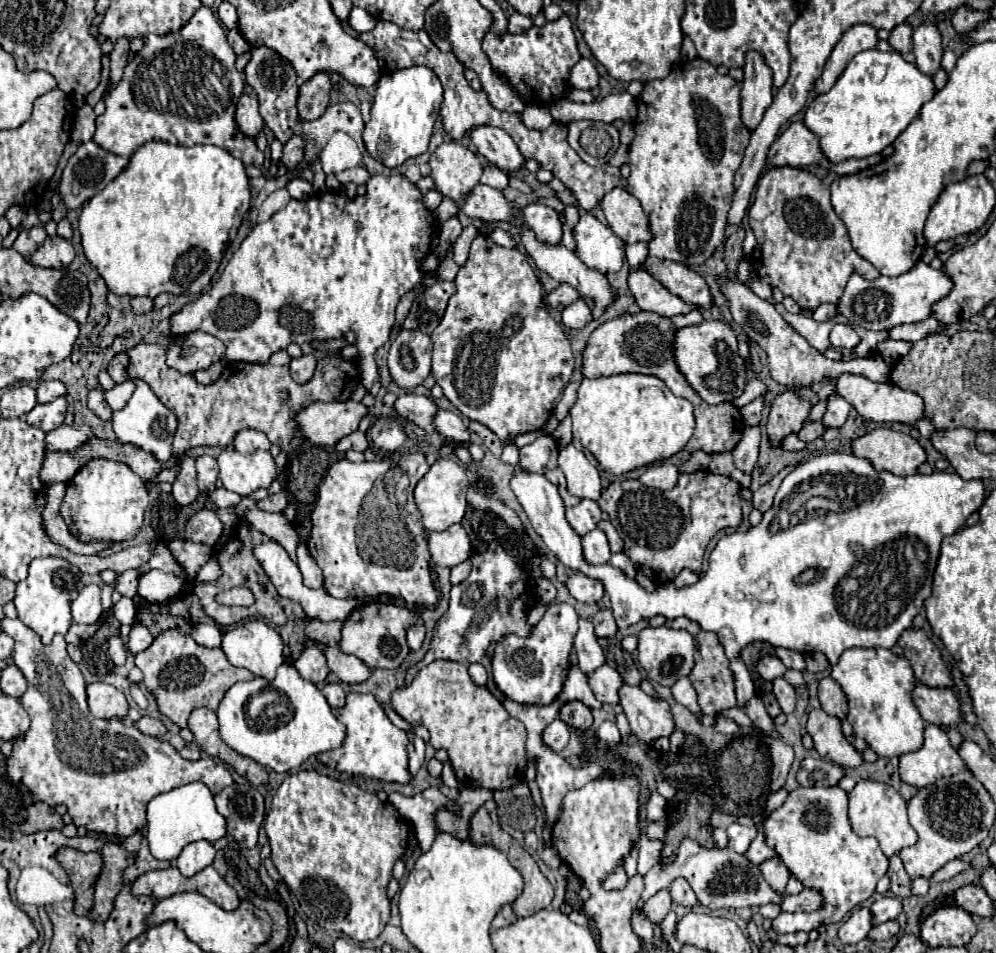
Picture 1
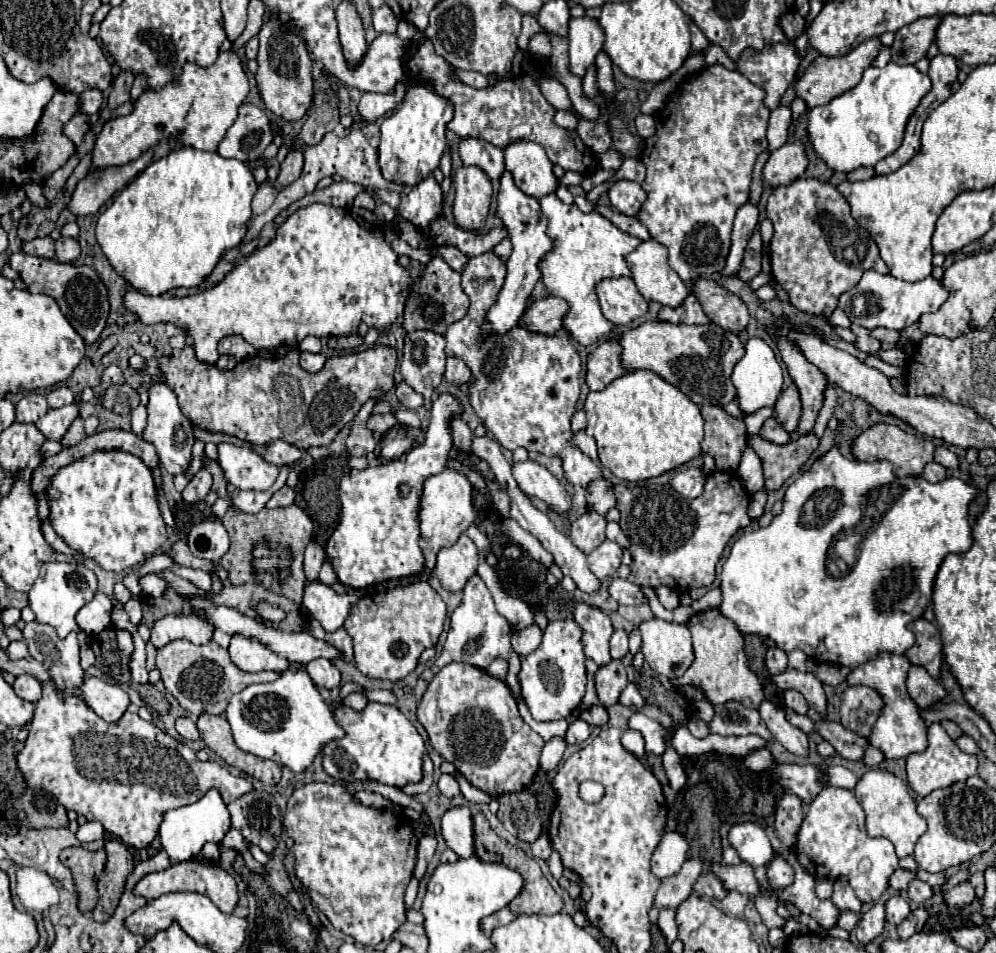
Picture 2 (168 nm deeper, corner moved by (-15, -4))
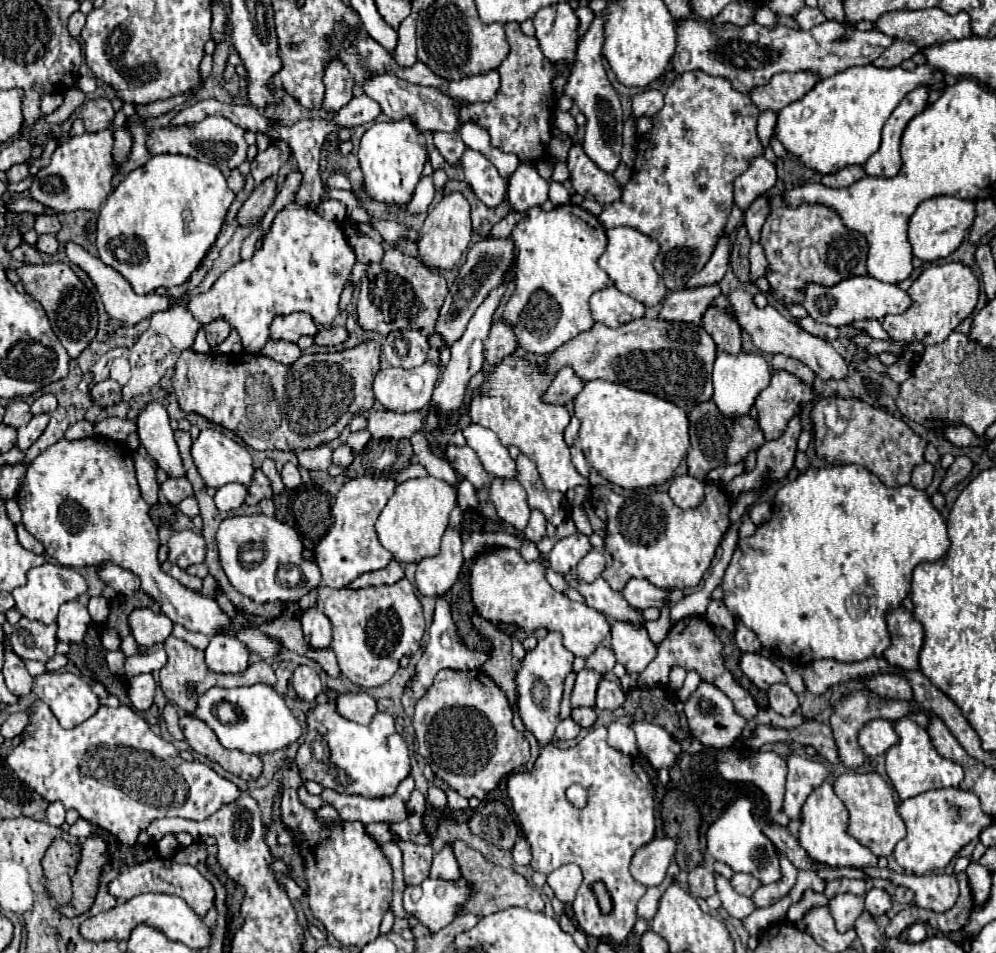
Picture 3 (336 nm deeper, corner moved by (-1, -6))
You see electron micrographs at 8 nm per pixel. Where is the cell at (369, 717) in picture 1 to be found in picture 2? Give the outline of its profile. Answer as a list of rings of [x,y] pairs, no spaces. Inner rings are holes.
[[[370,702],[364,712],[348,706],[334,708],[334,720],[344,728],[346,736],[332,740],[322,748],[322,766],[334,780],[378,780],[388,786],[402,788],[422,780],[422,758],[426,752],[424,740],[414,724],[396,708]]]

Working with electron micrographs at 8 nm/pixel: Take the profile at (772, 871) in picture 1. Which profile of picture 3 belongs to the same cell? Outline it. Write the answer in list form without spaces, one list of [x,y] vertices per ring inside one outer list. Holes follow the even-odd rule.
[[[734,874],[734,878],[730,882],[736,892],[740,892],[742,896],[748,896],[748,898],[762,886],[762,882],[758,882],[758,878],[754,878],[752,874]]]

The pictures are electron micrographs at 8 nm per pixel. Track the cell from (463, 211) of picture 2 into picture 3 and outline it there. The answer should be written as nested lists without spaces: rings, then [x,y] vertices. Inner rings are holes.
[[[450,192],[446,194],[436,208],[428,214],[424,226],[420,228],[420,242],[418,242],[418,250],[420,256],[424,258],[424,262],[432,268],[438,270],[450,270],[454,264],[458,264],[458,260],[462,258],[464,250],[470,244],[470,236],[472,236],[472,224],[470,224],[470,204],[464,198],[462,192]]]

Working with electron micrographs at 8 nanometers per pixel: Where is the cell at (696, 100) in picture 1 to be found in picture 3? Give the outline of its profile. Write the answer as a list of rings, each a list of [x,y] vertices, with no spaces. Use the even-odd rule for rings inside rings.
[[[700,70],[684,72],[672,86],[666,88],[662,110],[652,116],[650,132],[638,140],[632,178],[622,188],[622,198],[606,206],[606,210],[598,216],[604,228],[630,226],[660,244],[654,268],[664,278],[668,290],[684,288],[690,274],[702,270],[702,266],[710,260],[734,206],[734,178],[748,168],[752,158],[764,152],[756,134],[758,114],[760,112],[754,102],[746,94],[736,92],[726,78],[714,78]]]

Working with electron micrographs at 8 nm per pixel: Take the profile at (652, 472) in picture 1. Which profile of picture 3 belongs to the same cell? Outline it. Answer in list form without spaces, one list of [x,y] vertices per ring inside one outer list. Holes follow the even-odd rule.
[[[688,474],[676,476],[668,488],[668,494],[676,506],[680,506],[682,510],[690,510],[702,502],[704,482],[694,476],[688,476]]]

